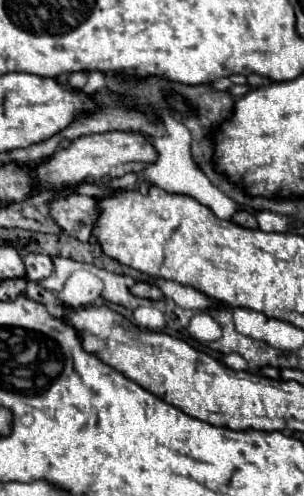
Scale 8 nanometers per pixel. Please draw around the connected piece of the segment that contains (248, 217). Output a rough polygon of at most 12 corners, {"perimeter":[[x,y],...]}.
{"perimeter":[[236,211],[232,221],[256,229],[256,217],[248,211]]}

